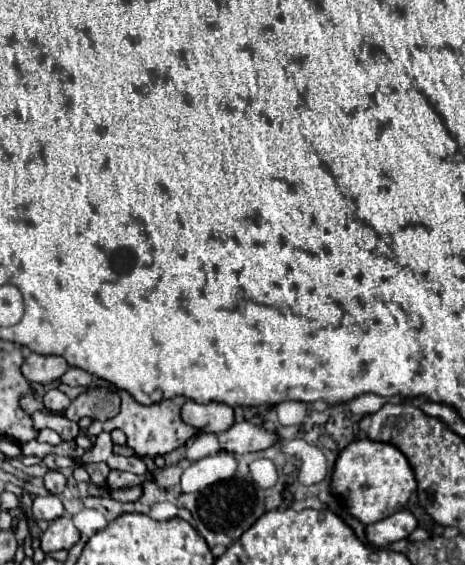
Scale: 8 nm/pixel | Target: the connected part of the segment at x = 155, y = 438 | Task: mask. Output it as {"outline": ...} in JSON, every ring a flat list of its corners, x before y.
{"outline":[[118,390,120,398,122,398,122,408,120,408,120,414,114,416,112,420,106,420,106,422,94,422,86,434,88,436,98,436,100,432,112,432,114,428,120,428,126,438,128,438,128,446,134,448,136,456,162,456,162,454,168,454,180,446,184,446,184,442,196,434,200,434,194,426,188,426,182,422,180,418,180,408,184,404,186,398,178,396,178,398,172,398,172,400,162,400,162,402,156,402,156,404,150,404,150,406,144,406,140,402,136,402,128,392,124,390]]}

